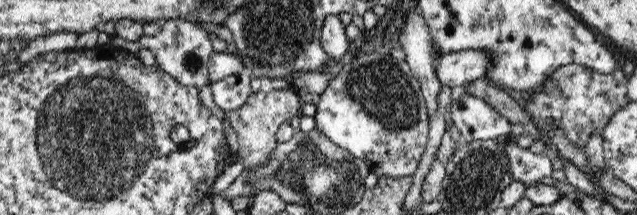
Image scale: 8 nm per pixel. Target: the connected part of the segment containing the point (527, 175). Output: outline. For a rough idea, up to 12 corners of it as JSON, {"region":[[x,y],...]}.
{"region":[[508,139],[513,180],[529,186],[554,169],[546,153],[535,154]]}

